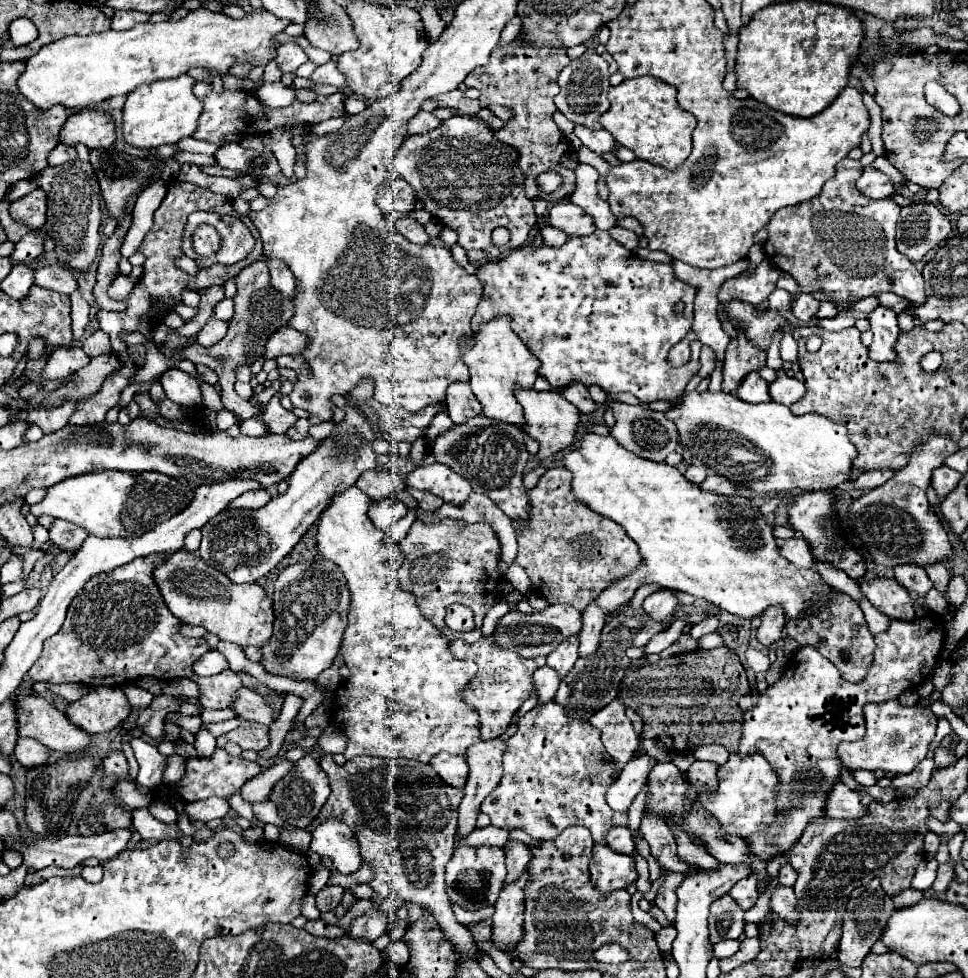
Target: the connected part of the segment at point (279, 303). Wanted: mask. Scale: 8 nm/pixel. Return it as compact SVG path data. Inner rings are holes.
M259 260L253 262L251 266L243 268L239 272L239 276L235 278L237 282L237 294L235 294L235 314L229 320L229 330L225 334L225 338L221 342L217 342L215 346L201 346L201 344L189 344L185 348L181 348L181 356L191 360L193 364L205 364L211 370L217 372L219 376L219 384L221 384L221 400L225 404L225 408L241 418L251 418L257 416L261 412L261 408L241 400L235 390L235 368L243 366L243 364L253 364L257 360L261 360L261 356L265 354L265 342L269 338L269 334L277 332L279 328L283 328L285 324L289 324L291 316L293 316L293 298L285 298L279 294L279 290L275 290L269 282L269 268L267 268L267 260Z

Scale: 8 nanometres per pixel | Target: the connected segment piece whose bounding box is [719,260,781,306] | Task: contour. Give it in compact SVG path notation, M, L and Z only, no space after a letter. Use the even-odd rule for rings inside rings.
M763 260L757 268L725 280L719 290L719 300L727 302L737 298L753 306L759 306L775 290L779 274L781 270L777 266L773 266L769 260Z

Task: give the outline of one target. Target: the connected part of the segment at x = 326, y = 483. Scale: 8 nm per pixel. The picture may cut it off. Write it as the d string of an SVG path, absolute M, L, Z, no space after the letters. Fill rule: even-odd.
M334 395L332 402L345 411L345 420L335 424L333 432L323 438L315 454L303 458L297 464L297 470L289 476L287 492L271 498L263 508L227 508L215 518L211 518L201 528L201 548L199 556L219 572L231 578L235 584L257 582L269 574L303 538L303 534L321 518L323 510L329 506L341 490L353 486L365 470L377 466L375 452L371 448L375 434L369 422L347 405L345 396Z

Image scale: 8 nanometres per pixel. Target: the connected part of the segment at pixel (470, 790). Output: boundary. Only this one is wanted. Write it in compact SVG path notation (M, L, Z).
M493 738L489 742L477 742L467 752L469 762L469 778L463 788L465 796L459 806L459 828L457 838L463 840L469 832L475 830L475 820L479 814L481 802L495 790L497 782L503 774L503 754L507 744L501 738Z

